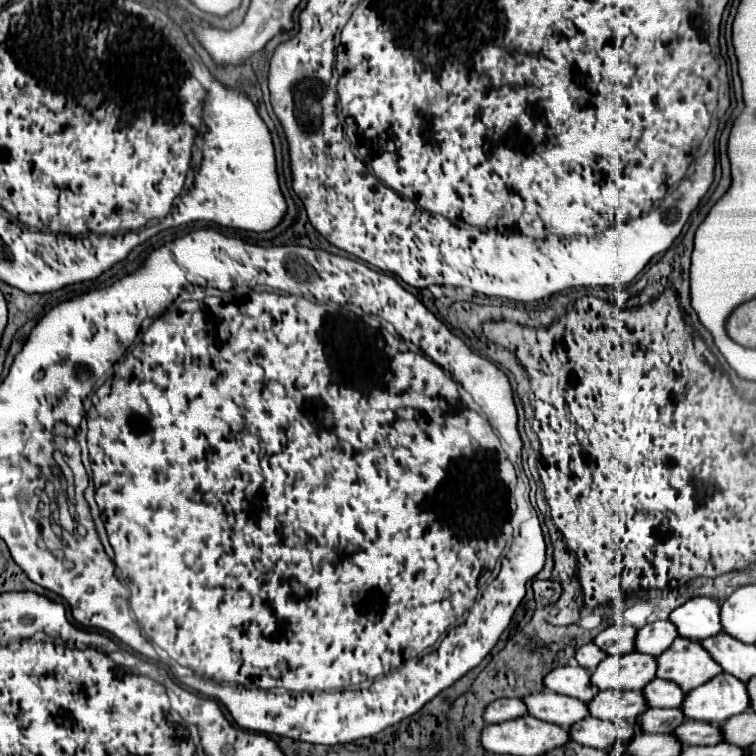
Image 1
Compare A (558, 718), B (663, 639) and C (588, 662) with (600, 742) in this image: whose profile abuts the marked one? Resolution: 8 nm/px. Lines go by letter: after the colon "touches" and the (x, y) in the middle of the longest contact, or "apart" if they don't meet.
A: touches (577, 722)
B: apart
C: apart

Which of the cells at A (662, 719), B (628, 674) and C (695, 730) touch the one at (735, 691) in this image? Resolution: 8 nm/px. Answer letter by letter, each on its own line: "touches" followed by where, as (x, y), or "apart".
A: touches (682, 712)
B: apart
C: touches (703, 721)

